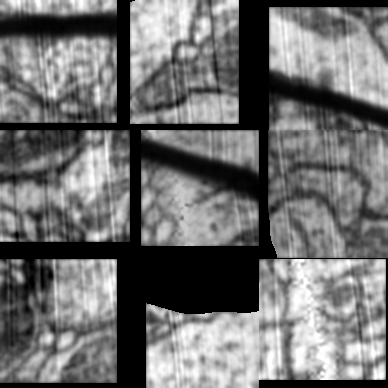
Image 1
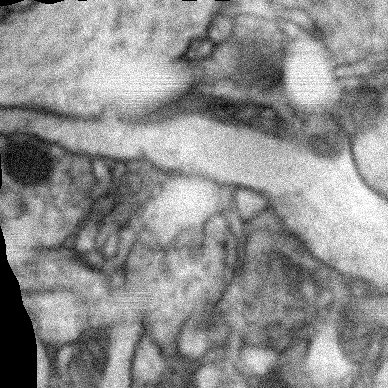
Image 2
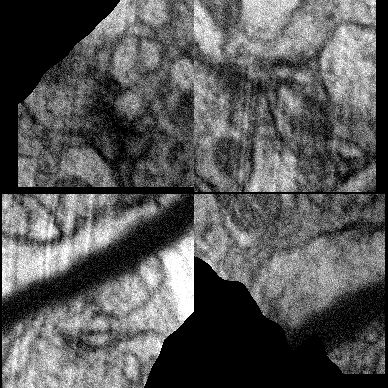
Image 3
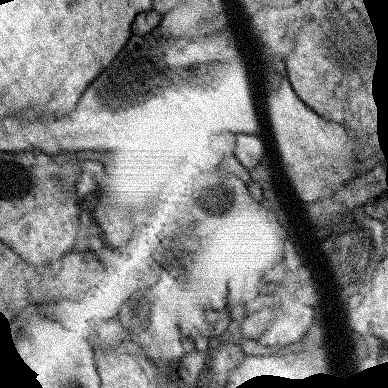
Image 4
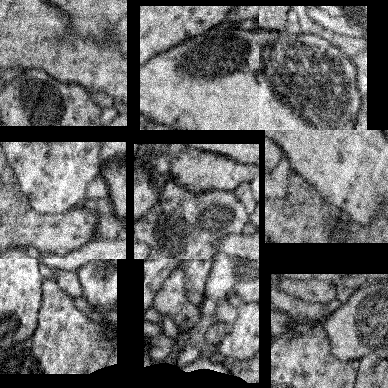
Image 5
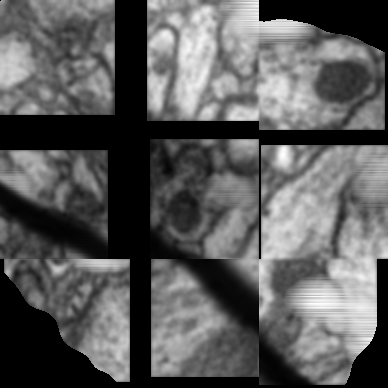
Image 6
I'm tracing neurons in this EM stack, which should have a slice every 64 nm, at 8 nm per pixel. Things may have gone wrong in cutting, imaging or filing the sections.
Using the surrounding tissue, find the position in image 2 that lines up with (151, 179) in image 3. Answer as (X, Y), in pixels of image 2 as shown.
(288, 306)

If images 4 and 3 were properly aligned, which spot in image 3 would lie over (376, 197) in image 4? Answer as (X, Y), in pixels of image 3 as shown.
(263, 267)

